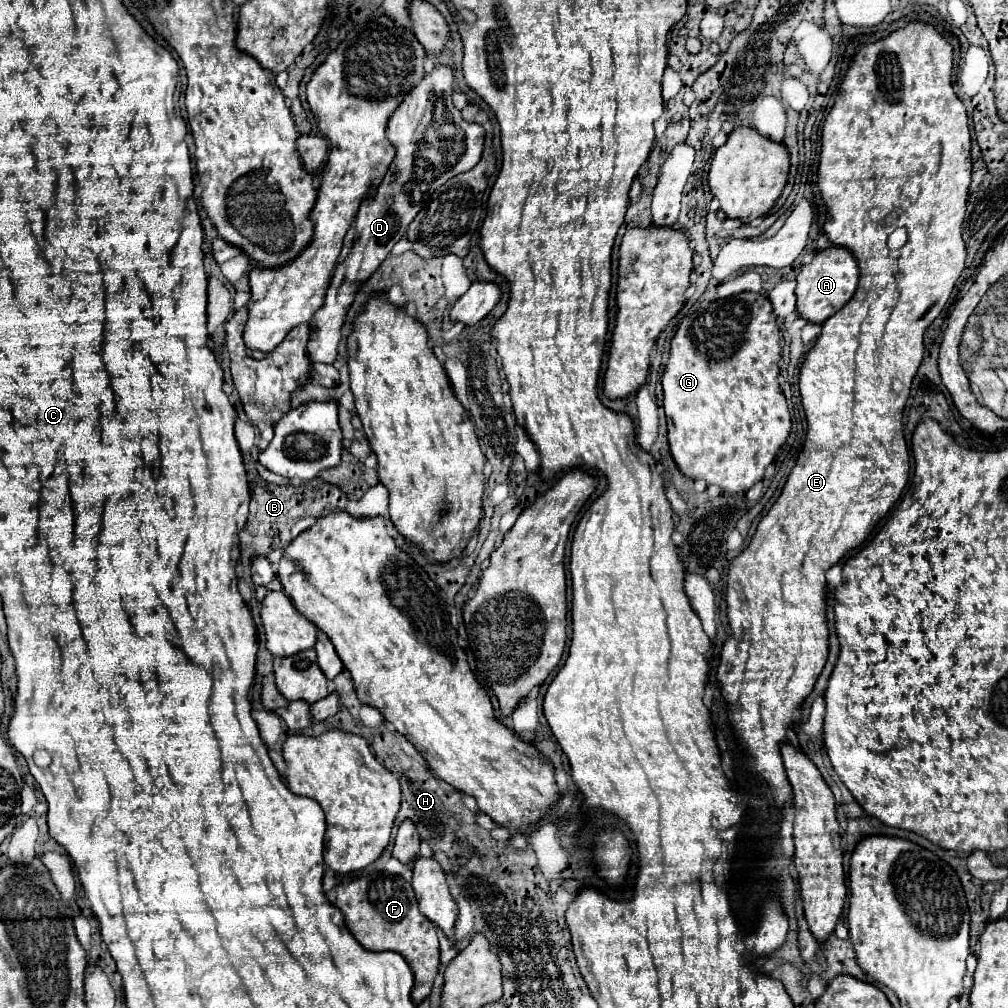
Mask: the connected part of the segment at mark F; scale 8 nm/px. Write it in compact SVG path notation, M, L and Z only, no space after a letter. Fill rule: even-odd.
M378 874L374 878L362 876L358 880L352 880L348 886L338 884L326 894L326 898L344 914L346 928L364 948L372 952L394 950L404 956L414 972L414 988L410 994L414 1004L420 1004L424 998L428 998L434 976L440 968L438 934L436 926L428 922L428 918L424 918L424 914L420 912L410 882L392 874Z

